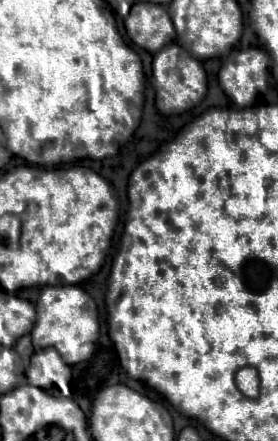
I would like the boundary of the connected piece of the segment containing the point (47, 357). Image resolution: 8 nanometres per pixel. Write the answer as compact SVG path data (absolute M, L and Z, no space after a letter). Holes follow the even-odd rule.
M42 349L32 355L26 369L26 379L30 385L44 389L54 397L70 397L70 367L62 363L62 357L56 349ZM64 369L64 379L62 379Z

